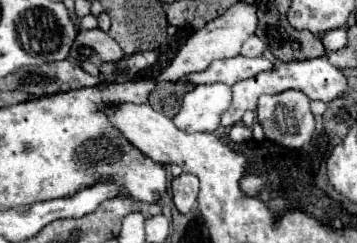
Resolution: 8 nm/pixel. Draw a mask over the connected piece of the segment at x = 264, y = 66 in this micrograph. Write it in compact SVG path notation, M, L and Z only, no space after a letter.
M232 57L232 59L220 59L214 61L206 71L202 73L192 73L188 75L188 81L192 81L194 85L202 85L202 83L226 83L226 85L234 85L236 81L242 79L250 79L260 71L268 71L274 65L266 59L266 57Z

